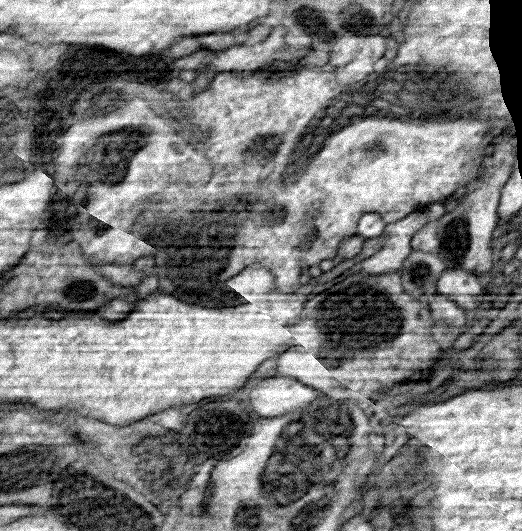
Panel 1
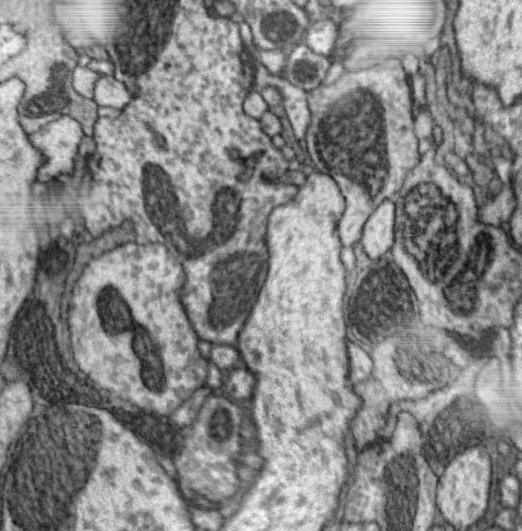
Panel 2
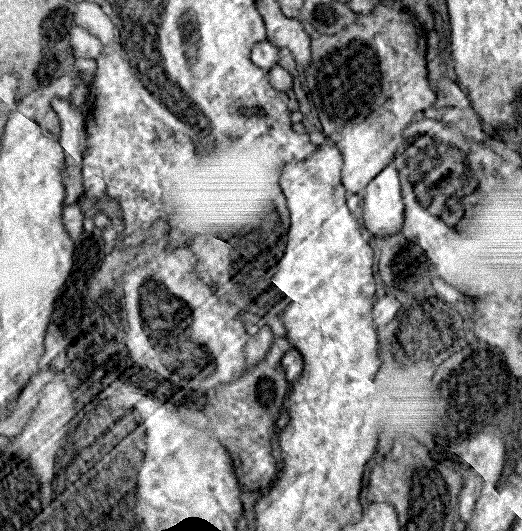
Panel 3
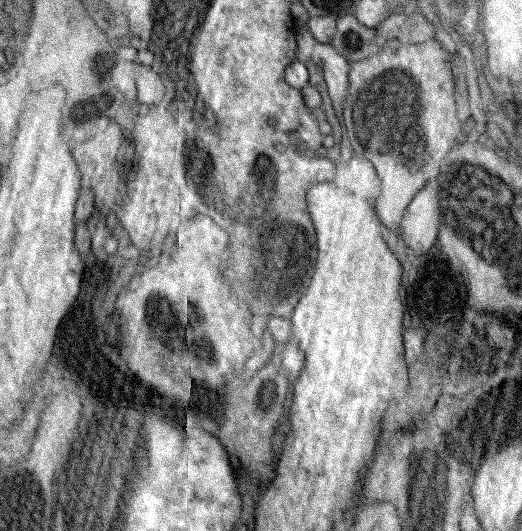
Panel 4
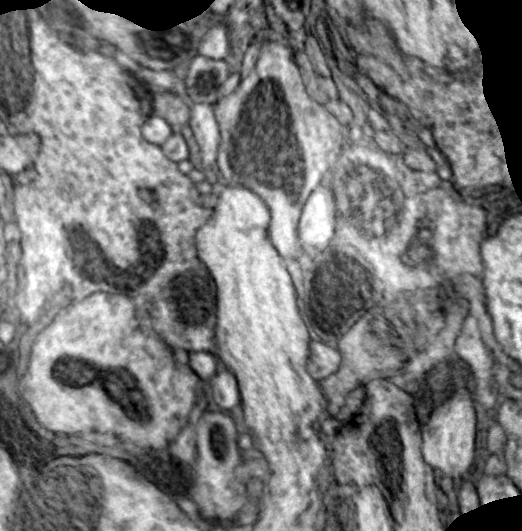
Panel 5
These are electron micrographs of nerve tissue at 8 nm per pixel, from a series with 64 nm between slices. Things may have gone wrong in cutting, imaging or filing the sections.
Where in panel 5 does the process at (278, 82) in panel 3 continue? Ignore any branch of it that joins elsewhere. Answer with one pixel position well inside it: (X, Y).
(176, 149)

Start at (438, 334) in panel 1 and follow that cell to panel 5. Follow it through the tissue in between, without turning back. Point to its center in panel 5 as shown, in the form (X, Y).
(252, 55)

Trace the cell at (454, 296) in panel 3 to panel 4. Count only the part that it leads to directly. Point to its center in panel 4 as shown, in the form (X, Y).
(502, 333)

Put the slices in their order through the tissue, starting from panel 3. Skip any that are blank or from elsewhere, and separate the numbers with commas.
3, 1, 4, 2, 5

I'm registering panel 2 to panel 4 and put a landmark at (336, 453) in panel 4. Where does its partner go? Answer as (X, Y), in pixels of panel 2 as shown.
(317, 481)

